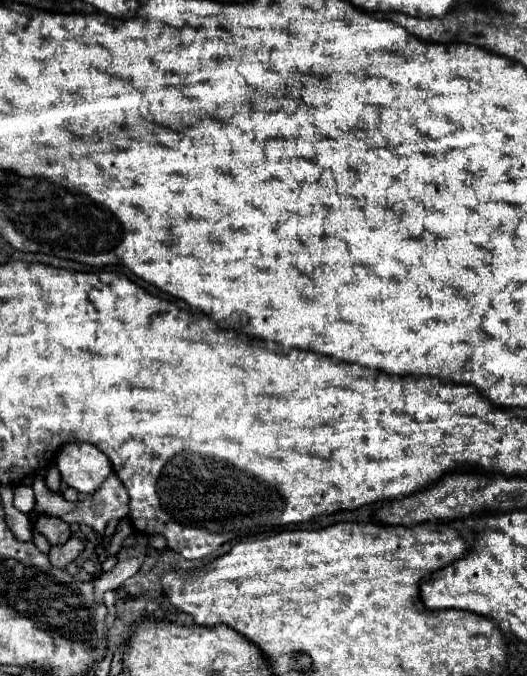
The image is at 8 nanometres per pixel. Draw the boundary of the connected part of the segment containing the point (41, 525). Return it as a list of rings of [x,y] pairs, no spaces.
[[[39,516],[35,522],[35,532],[39,532],[41,536],[47,538],[47,542],[51,546],[61,546],[67,542],[69,538],[69,526],[65,522],[61,522],[59,518],[47,518],[47,516]]]

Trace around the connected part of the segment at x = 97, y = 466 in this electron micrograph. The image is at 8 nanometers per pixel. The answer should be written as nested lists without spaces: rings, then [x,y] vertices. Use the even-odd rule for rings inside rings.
[[[87,442],[63,446],[57,454],[57,468],[67,486],[87,496],[95,494],[113,472],[109,458]]]

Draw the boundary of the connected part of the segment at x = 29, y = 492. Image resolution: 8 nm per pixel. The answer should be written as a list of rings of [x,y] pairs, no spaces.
[[[20,484],[14,489],[13,504],[21,512],[31,512],[35,505],[35,494],[30,485]]]

